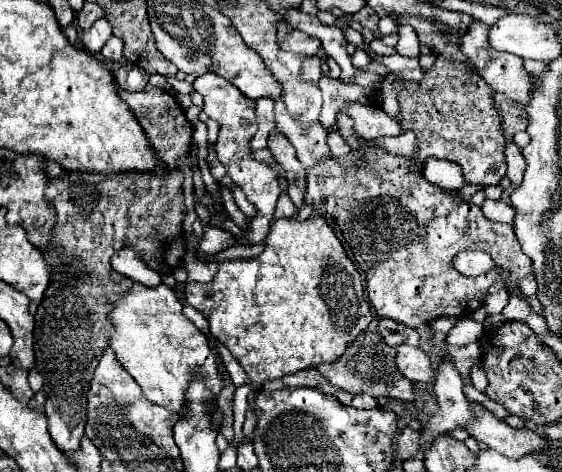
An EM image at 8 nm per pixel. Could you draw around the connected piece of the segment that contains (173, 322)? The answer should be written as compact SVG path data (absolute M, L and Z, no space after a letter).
M132 282L132 286L118 296L114 310L108 314L108 322L108 346L114 350L116 360L140 384L150 402L180 416L184 412L184 390L188 388L188 378L192 378L192 366L204 366L208 386L220 392L222 380L216 370L216 356L210 352L206 336L182 314L180 300L166 284L148 288L140 282Z

